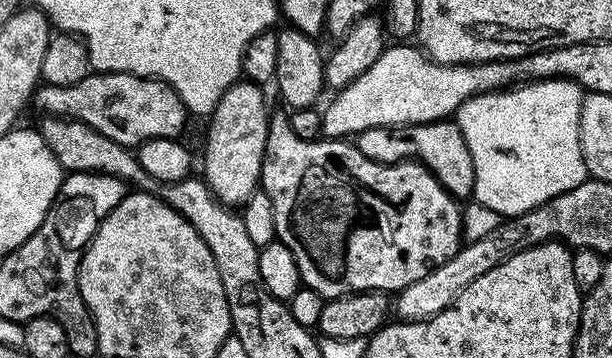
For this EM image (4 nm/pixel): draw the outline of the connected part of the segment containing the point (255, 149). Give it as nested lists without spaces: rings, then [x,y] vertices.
[[[250,82],[229,85],[206,121],[207,149],[203,152],[201,176],[222,204],[242,206],[260,187],[269,123],[267,100],[263,92],[260,85]]]

